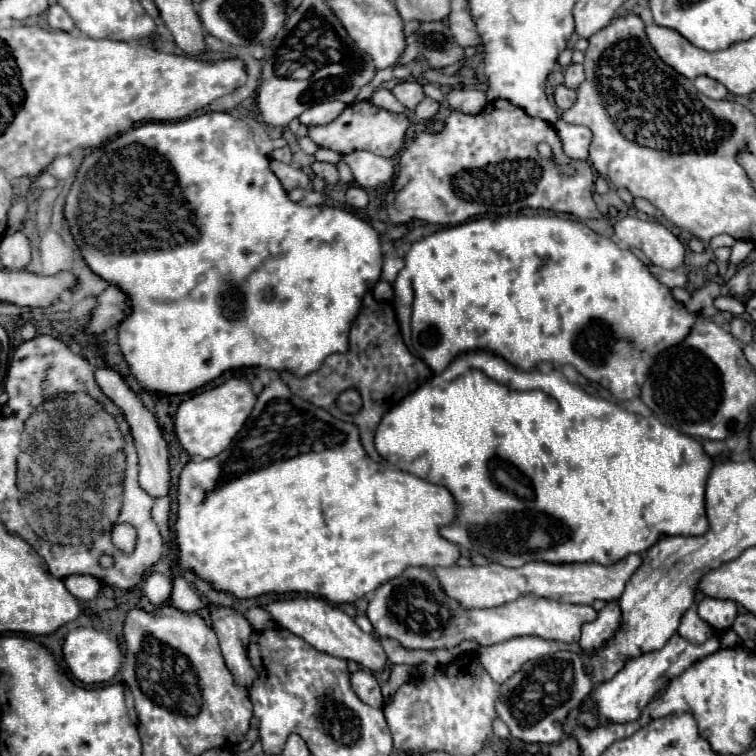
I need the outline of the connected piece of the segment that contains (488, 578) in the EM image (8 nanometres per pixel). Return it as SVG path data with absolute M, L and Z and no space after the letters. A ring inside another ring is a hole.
M628 555L612 565L600 565L600 563L566 563L566 565L552 565L544 561L530 561L524 563L518 569L504 567L500 563L488 563L482 567L434 567L436 577L442 583L442 589L460 601L466 609L484 609L484 607L496 607L508 601L514 601L516 597L524 593L532 593L538 597L546 597L560 603L570 605L592 605L594 601L616 601L632 573L642 565L642 555Z

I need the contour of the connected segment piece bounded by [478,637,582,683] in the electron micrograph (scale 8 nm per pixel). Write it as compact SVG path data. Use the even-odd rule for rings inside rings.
M514 637L490 647L478 647L478 661L496 683L504 683L528 659L538 659L560 649L582 651L578 643L558 643L540 637Z

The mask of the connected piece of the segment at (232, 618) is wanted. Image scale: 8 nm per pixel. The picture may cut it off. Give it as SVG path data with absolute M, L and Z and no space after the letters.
M218 607L216 611L212 611L210 617L220 641L226 667L234 675L236 685L244 687L250 693L258 677L252 661L248 661L248 645L250 645L254 627L246 621L246 617L224 607Z

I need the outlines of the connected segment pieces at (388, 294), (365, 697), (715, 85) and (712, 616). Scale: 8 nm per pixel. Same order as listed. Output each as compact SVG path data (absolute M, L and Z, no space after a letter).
M378 281L378 283L374 285L374 297L376 297L378 301L390 301L390 299L394 297L392 285L386 283L386 281Z
M358 669L356 673L352 673L350 677L350 683L352 683L352 691L368 705L372 707L382 707L384 701L382 701L382 695L380 695L380 685L376 681L376 677L366 671L366 669Z
M696 77L694 79L694 85L700 93L704 93L706 97L712 97L712 99L726 99L728 97L728 89L724 85L720 85L718 81L710 79L710 77Z
M704 597L698 603L698 615L712 625L718 633L726 633L732 629L732 623L736 619L738 607L734 601L722 601L722 599L710 599Z

